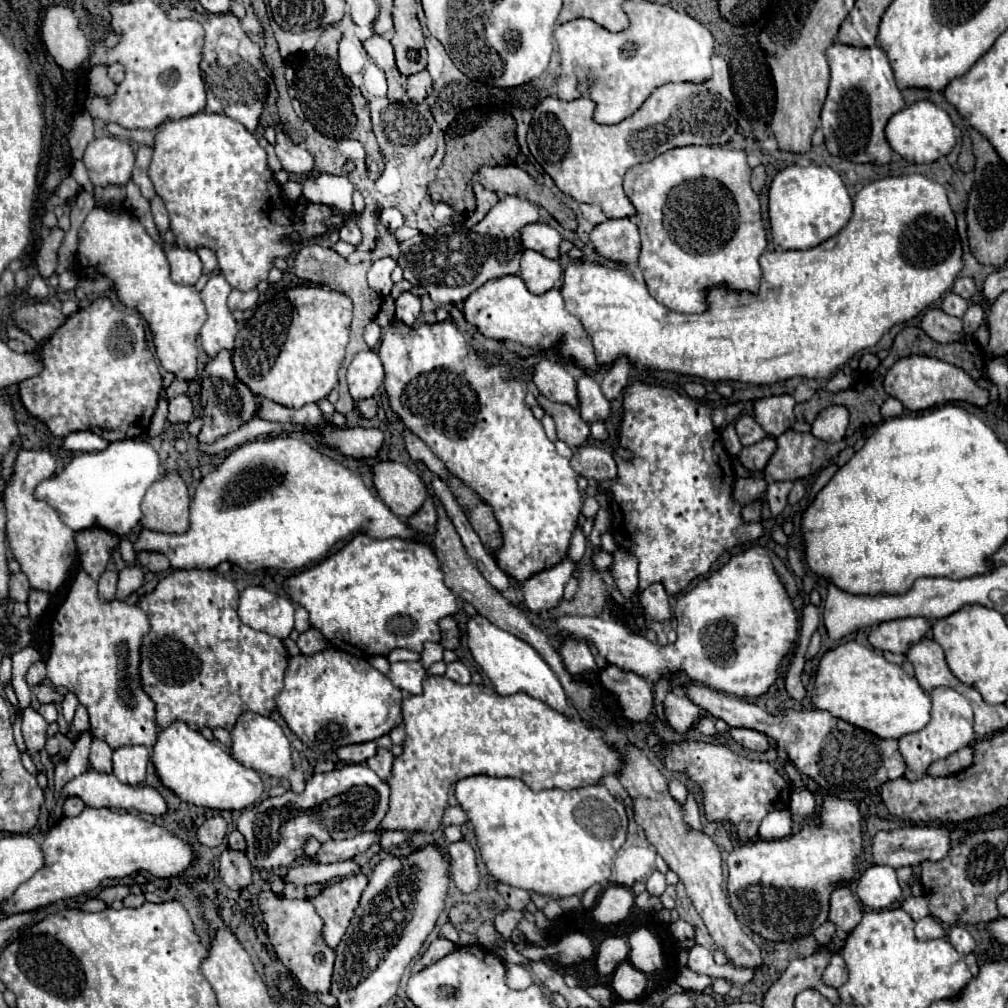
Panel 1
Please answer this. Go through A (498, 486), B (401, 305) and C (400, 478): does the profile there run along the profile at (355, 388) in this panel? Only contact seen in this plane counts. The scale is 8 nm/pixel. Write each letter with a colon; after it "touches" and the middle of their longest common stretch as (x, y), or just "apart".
A: touches (382, 364)
B: apart
C: apart

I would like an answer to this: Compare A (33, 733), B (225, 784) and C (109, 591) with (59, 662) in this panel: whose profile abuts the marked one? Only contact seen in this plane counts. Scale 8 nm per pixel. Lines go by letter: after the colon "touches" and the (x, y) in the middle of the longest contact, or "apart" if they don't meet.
A: apart
B: touches (155, 741)
C: touches (99, 597)

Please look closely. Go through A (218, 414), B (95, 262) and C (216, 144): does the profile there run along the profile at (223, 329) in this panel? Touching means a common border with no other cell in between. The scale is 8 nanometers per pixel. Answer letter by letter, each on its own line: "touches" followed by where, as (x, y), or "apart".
A: touches (218, 353)
B: touches (203, 321)
C: touches (227, 281)

